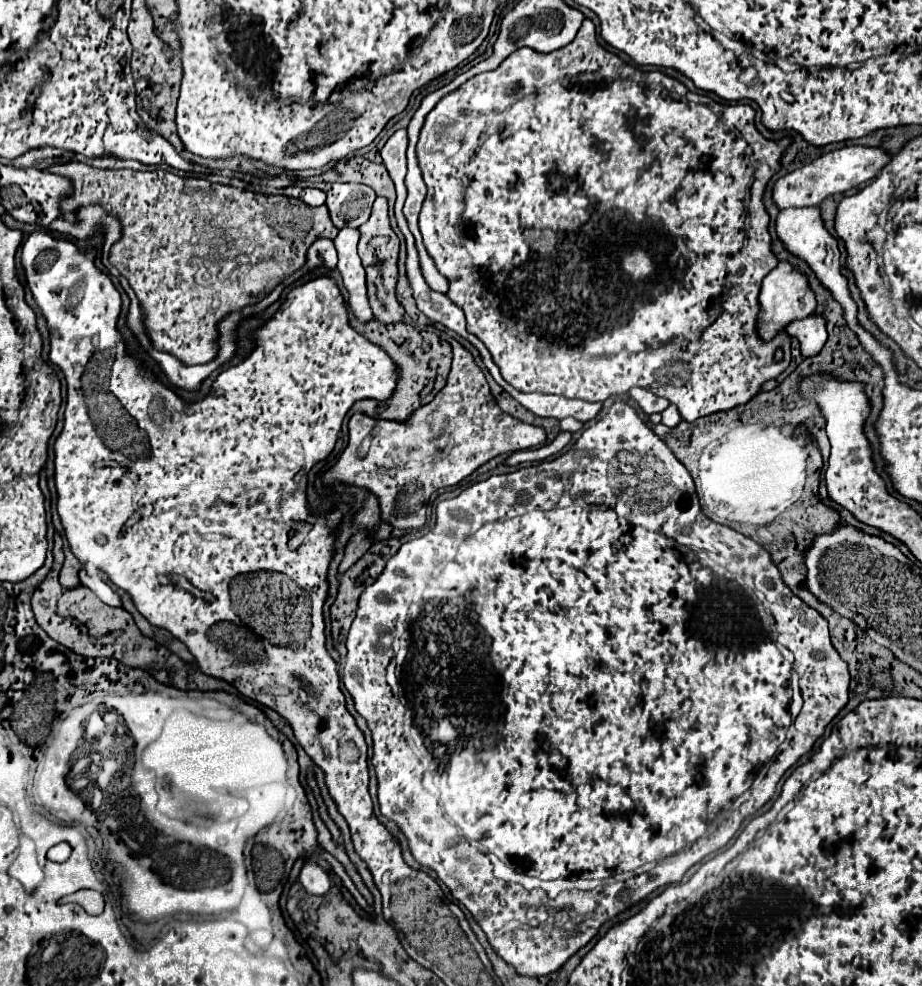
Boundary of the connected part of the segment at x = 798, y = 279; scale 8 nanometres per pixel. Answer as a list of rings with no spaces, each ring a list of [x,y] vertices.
[[[779,261],[777,267],[763,279],[763,287],[761,287],[761,295],[759,295],[759,303],[761,303],[761,319],[759,319],[759,333],[769,341],[771,337],[775,337],[777,331],[781,331],[783,327],[787,327],[787,323],[791,323],[795,317],[807,317],[807,313],[815,311],[815,293],[809,287],[807,275],[797,271],[789,261]]]

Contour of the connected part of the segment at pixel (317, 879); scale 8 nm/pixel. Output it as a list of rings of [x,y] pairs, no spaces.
[[[305,863],[305,867],[301,869],[301,875],[299,875],[299,883],[303,885],[303,889],[309,895],[325,895],[331,887],[327,873],[313,863]]]

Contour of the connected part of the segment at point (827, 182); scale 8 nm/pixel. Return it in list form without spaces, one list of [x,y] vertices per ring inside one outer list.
[[[851,145],[835,149],[813,163],[795,169],[793,173],[787,173],[781,177],[773,187],[773,201],[779,209],[787,207],[805,207],[805,205],[819,205],[825,197],[835,193],[845,193],[847,189],[861,185],[869,179],[873,179],[885,165],[889,165],[891,155],[883,147],[863,147],[863,145]]]

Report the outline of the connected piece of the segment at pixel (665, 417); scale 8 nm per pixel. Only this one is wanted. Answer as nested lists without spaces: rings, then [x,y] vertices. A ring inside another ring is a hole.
[[[669,405],[663,413],[661,413],[661,423],[667,425],[667,427],[675,427],[677,423],[681,423],[681,417],[679,417],[679,411],[675,405]]]

